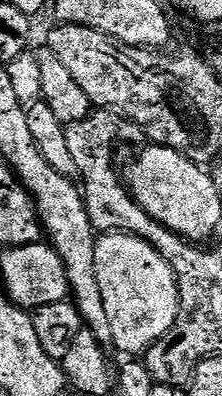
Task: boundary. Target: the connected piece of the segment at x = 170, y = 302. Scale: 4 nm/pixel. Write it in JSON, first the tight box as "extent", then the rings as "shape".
{"extent":[96,232,178,356],"shape":[[[106,232],[97,239],[96,266],[100,292],[112,324],[109,337],[122,350],[131,350],[138,356],[155,342],[165,339],[178,319],[178,279],[172,268],[142,238],[121,232]]]}

